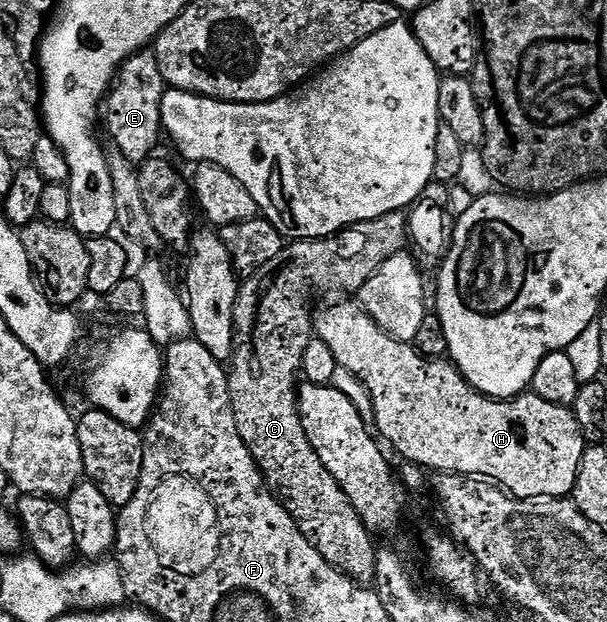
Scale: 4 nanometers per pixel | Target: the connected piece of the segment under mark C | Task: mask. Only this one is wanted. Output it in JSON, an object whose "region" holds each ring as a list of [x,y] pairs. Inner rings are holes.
{"region":[[[397,210],[396,212],[388,212],[384,216],[376,216],[376,220],[364,220],[355,226],[347,226],[345,230],[340,230],[328,238],[291,241],[289,245],[282,249],[280,256],[276,256],[276,260],[268,260],[268,264],[264,264],[264,268],[260,268],[255,274],[249,275],[249,277],[239,285],[238,295],[236,296],[236,310],[234,312],[234,352],[228,363],[230,403],[232,404],[232,412],[236,416],[236,430],[240,433],[240,438],[243,440],[245,447],[248,448],[249,454],[253,456],[253,460],[261,471],[263,478],[267,481],[268,487],[275,492],[282,506],[288,511],[289,515],[292,516],[294,523],[300,528],[300,532],[304,538],[317,548],[317,551],[328,560],[330,566],[337,568],[342,574],[349,575],[354,582],[361,586],[368,586],[373,583],[376,574],[378,548],[377,545],[374,546],[371,531],[369,531],[363,521],[360,520],[359,513],[356,512],[351,501],[344,495],[344,490],[340,488],[335,477],[328,472],[328,468],[321,463],[320,456],[316,454],[316,450],[312,448],[312,444],[308,441],[307,433],[304,432],[304,427],[302,427],[302,422],[298,415],[298,399],[296,397],[296,381],[294,382],[294,377],[299,377],[302,369],[302,357],[312,337],[312,309],[310,310],[309,302],[310,293],[312,293],[313,290],[351,290],[351,292],[357,292],[389,257],[396,256],[397,253],[407,249],[409,232],[410,219],[407,211]]]}

